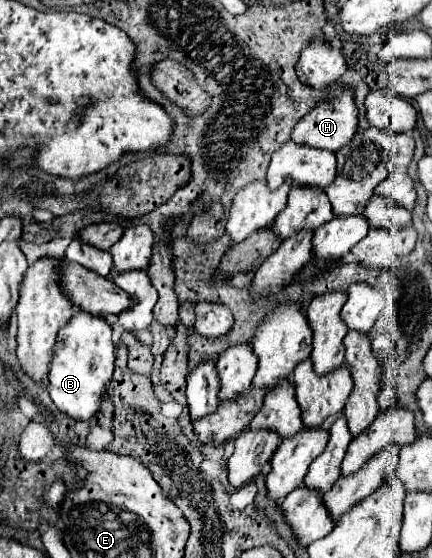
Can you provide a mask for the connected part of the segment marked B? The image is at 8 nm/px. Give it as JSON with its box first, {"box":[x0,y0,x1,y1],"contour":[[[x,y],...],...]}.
{"box":[50,313,114,421],"contour":[[[80,313],[70,319],[70,325],[62,329],[62,341],[58,343],[52,367],[50,367],[50,397],[60,413],[72,421],[92,421],[102,407],[102,399],[114,375],[114,343],[112,327],[90,313]]]}

